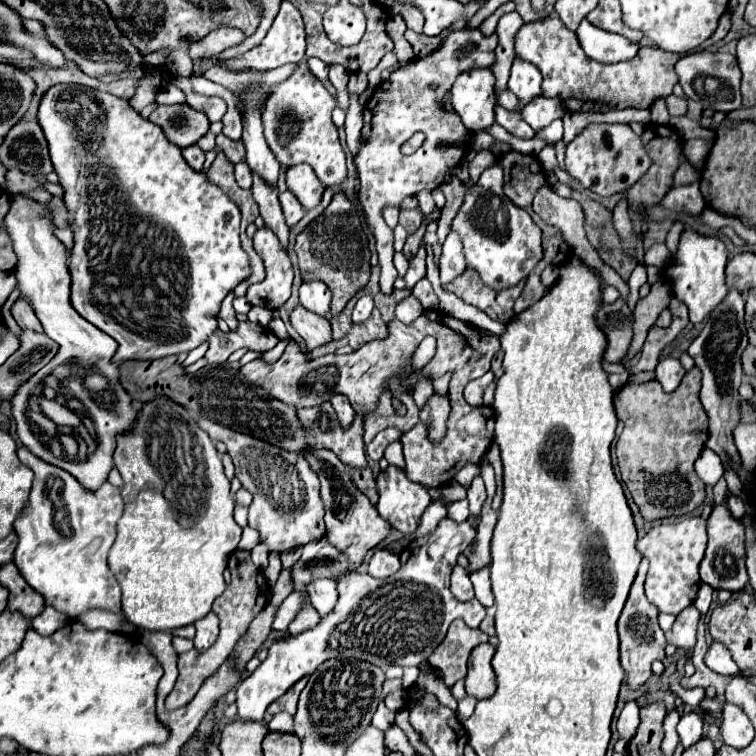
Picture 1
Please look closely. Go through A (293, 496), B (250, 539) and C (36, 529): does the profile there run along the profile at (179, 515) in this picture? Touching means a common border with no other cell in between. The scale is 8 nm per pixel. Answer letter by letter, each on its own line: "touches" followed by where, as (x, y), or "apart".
A: touches (204, 431)
B: touches (239, 539)
C: touches (110, 550)

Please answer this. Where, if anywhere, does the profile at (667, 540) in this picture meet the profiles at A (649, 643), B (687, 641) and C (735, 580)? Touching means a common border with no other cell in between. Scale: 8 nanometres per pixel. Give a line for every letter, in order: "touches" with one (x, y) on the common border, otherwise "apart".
A: touches (644, 584)
B: touches (684, 609)
C: touches (703, 553)

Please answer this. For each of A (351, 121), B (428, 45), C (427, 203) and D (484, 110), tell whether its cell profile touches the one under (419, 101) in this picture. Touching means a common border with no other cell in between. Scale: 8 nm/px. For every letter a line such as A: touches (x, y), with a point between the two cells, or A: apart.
A: touches (362, 120)
B: touches (432, 52)
C: touches (423, 190)
D: touches (466, 70)

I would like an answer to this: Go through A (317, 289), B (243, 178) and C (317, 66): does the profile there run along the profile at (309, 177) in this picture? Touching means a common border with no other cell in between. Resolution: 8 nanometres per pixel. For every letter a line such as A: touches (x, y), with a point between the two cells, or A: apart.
A: apart
B: apart
C: apart

